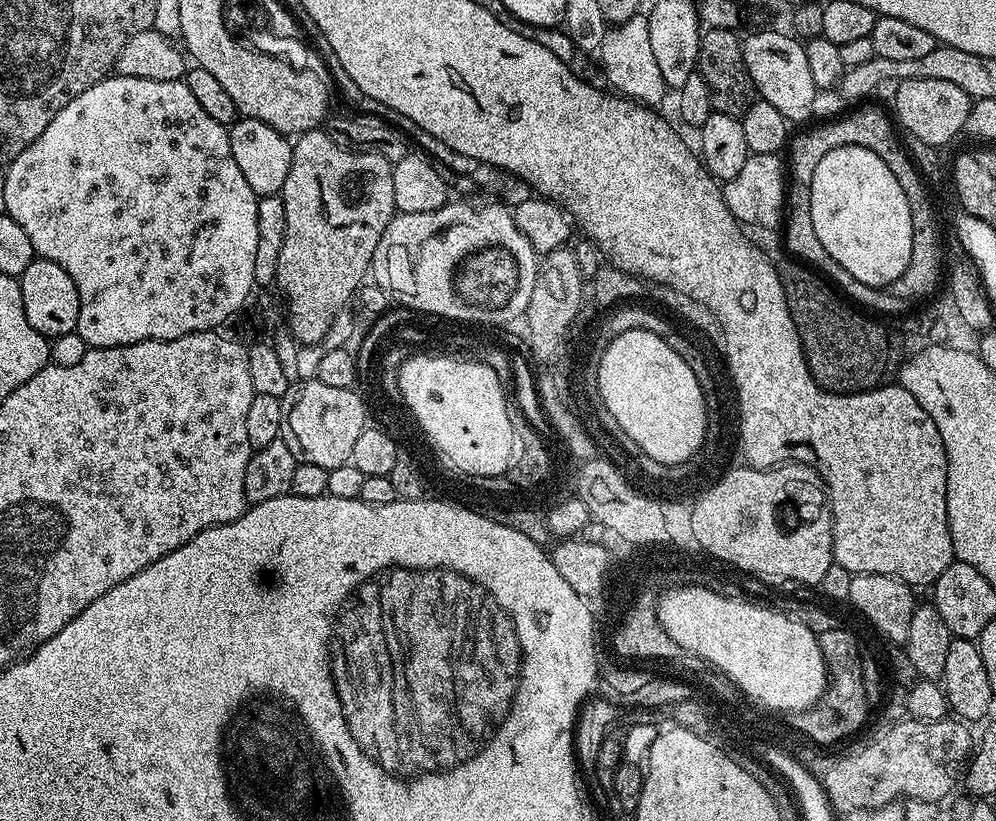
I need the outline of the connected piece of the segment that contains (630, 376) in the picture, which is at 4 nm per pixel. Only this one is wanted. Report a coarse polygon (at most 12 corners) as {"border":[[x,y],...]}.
{"border":[[658,334],[606,347],[615,421],[655,461],[702,448],[703,390]]}

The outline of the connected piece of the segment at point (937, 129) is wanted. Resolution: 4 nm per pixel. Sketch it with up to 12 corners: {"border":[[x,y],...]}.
{"border":[[938,78],[899,81],[905,133],[943,146],[964,132],[973,103]]}

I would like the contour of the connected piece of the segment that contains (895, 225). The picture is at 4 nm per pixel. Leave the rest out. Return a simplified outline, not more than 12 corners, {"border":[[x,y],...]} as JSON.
{"border":[[866,146],[818,162],[814,234],[884,290],[910,266],[910,202]]}

